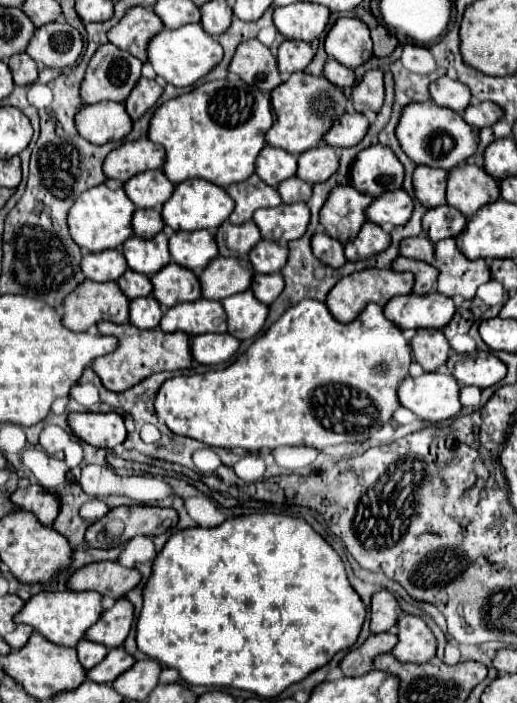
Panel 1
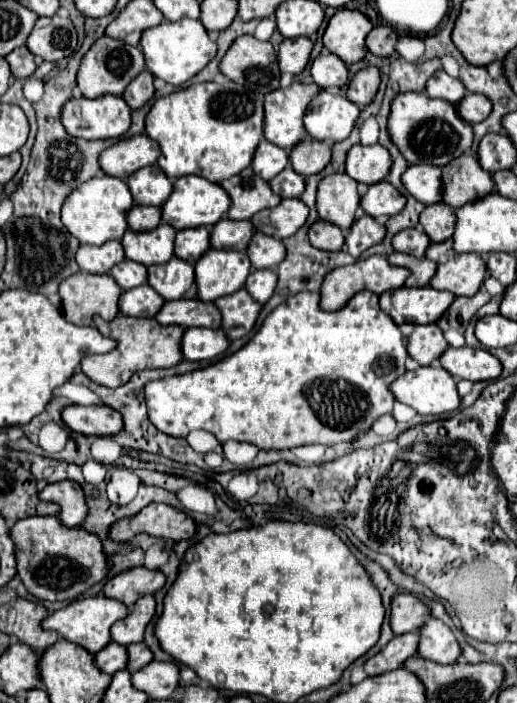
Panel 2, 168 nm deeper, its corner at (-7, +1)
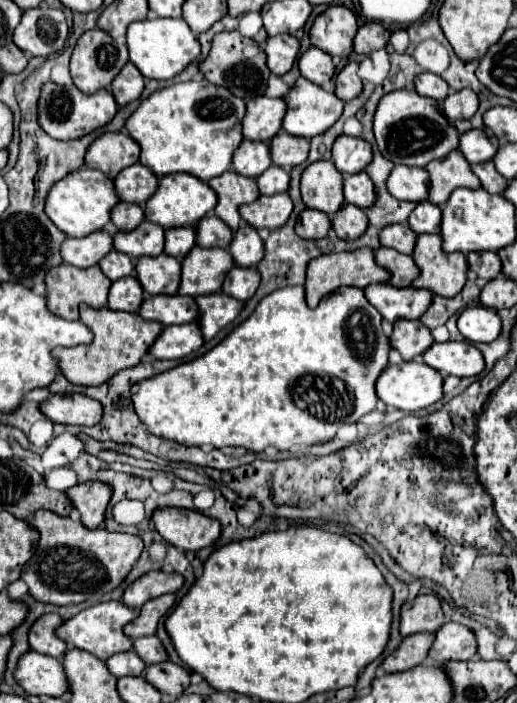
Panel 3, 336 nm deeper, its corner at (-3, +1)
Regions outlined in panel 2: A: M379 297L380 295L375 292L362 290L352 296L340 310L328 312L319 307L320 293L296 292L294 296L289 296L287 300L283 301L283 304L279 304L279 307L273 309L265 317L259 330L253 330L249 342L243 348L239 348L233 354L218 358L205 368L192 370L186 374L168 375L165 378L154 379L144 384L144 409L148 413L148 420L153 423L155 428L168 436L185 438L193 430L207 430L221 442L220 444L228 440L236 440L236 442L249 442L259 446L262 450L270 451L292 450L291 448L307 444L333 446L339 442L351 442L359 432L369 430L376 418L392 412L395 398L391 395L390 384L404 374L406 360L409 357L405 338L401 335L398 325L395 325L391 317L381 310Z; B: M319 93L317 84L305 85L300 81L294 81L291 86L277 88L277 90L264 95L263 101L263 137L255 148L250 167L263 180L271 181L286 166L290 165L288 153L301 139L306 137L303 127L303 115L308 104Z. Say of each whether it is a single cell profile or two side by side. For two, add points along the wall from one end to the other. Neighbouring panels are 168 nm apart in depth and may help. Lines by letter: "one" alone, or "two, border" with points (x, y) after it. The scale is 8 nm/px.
A: one
B: two, border (264, 139), (281, 147), (287, 153)

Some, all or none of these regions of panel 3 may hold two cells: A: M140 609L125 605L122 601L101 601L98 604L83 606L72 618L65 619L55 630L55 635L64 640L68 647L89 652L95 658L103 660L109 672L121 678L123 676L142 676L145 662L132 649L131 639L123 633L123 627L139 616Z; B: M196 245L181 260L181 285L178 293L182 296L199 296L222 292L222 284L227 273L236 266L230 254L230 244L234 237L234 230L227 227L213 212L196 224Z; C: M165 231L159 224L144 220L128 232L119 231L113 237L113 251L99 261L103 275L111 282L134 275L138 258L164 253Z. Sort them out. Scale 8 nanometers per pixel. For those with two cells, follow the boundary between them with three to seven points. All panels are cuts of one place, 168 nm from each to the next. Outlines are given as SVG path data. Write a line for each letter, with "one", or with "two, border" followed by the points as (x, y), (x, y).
A: two, border (131, 649), (114, 653), (104, 661)
B: two, border (196, 245), (222, 247), (228, 250)
C: two, border (113, 249), (125, 253), (135, 261)

